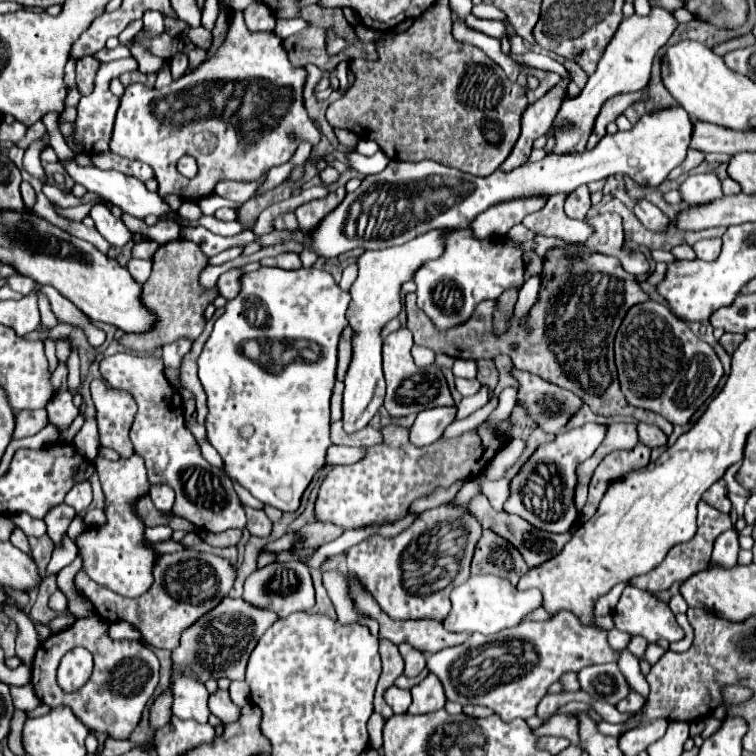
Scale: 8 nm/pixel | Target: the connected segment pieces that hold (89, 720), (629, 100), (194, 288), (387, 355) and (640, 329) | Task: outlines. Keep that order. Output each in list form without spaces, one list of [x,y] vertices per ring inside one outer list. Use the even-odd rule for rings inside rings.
[[[88,616],[76,620],[74,626],[52,634],[46,638],[32,664],[32,684],[36,696],[50,708],[66,704],[74,710],[76,718],[82,720],[88,728],[98,732],[108,732],[116,740],[128,740],[128,736],[138,726],[142,712],[158,686],[158,658],[150,646],[140,640],[110,640],[108,624],[98,620],[98,616]],[[82,646],[94,656],[94,672],[90,680],[76,692],[64,692],[56,682],[56,670],[64,656],[64,650]]]
[[[644,90],[634,92],[634,94],[620,94],[620,96],[614,96],[612,100],[608,100],[606,106],[602,106],[602,110],[600,110],[600,114],[596,118],[594,130],[592,130],[590,140],[588,140],[588,148],[594,148],[598,144],[598,140],[602,140],[602,136],[606,134],[606,126],[610,122],[614,122],[628,106],[632,106],[640,98],[644,98]]]
[[[172,240],[158,248],[154,254],[154,268],[148,278],[148,282],[142,286],[142,304],[156,314],[154,328],[150,332],[128,332],[118,338],[118,342],[138,354],[154,354],[162,346],[176,342],[178,338],[196,340],[198,334],[202,334],[206,320],[204,310],[208,304],[214,302],[218,296],[218,288],[204,288],[200,284],[200,272],[208,266],[208,256],[202,254],[202,250],[188,240]]]
[[[406,326],[398,328],[396,332],[384,338],[384,352],[382,352],[384,354],[384,376],[386,376],[384,408],[388,410],[388,414],[392,418],[402,418],[408,414],[418,414],[420,410],[428,410],[428,408],[454,406],[454,400],[448,390],[442,368],[438,364],[432,364],[426,370],[418,368],[412,360],[410,348],[412,348],[412,336]]]
[[[644,302],[630,308],[616,334],[616,366],[626,400],[644,410],[662,414],[672,424],[688,424],[690,416],[712,396],[724,368],[714,348],[692,334],[668,306]]]

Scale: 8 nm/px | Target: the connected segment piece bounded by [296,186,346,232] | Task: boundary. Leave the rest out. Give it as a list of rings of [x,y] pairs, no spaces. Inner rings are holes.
[[[338,186],[334,192],[330,192],[326,198],[320,200],[312,200],[308,204],[302,204],[296,208],[296,218],[300,224],[302,232],[312,232],[320,220],[324,220],[346,196],[346,190],[342,186]]]

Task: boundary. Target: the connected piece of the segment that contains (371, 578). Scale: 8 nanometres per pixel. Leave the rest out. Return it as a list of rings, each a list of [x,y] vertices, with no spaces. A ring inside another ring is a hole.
[[[442,504],[418,514],[412,526],[396,536],[374,534],[352,546],[346,552],[346,568],[390,618],[444,620],[450,612],[450,592],[470,576],[470,562],[480,536],[482,524],[470,516],[466,506]]]

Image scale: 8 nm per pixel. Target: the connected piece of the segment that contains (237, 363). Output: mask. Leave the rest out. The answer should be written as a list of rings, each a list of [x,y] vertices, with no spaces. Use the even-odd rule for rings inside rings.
[[[260,268],[242,278],[240,294],[226,304],[226,312],[216,320],[214,330],[204,344],[198,358],[198,376],[208,396],[208,416],[206,430],[208,442],[220,454],[224,462],[224,472],[244,486],[262,504],[274,506],[282,512],[296,512],[302,494],[308,488],[314,474],[326,464],[326,450],[330,442],[330,394],[336,382],[336,348],[342,330],[348,326],[346,308],[350,296],[342,292],[334,278],[316,268],[282,270],[282,268]],[[246,340],[258,342],[292,342],[310,340],[320,346],[320,358],[316,362],[294,360],[286,364],[280,372],[268,372],[258,362],[242,354],[242,344]],[[252,426],[252,436],[242,438],[240,428]]]

